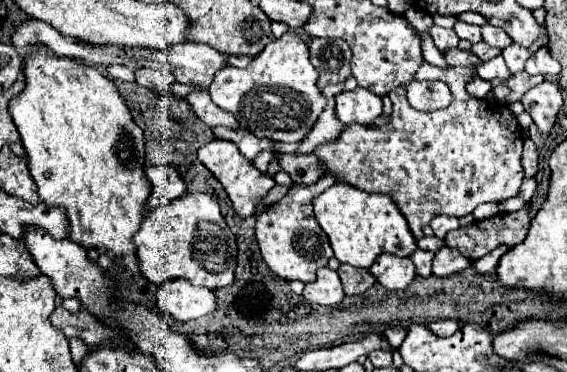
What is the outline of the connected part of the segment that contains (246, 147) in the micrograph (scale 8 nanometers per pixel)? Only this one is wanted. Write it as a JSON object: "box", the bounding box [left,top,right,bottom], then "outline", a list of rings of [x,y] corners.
{"box":[214,128,276,160],"outline":[[[214,128],[214,134],[218,138],[224,138],[224,140],[230,140],[234,144],[240,146],[240,152],[248,158],[248,160],[254,160],[260,152],[264,150],[270,150],[270,152],[276,152],[276,142],[274,140],[268,140],[268,138],[256,138],[254,134],[250,134],[248,130],[240,130],[240,132],[234,132],[230,128]]]}

